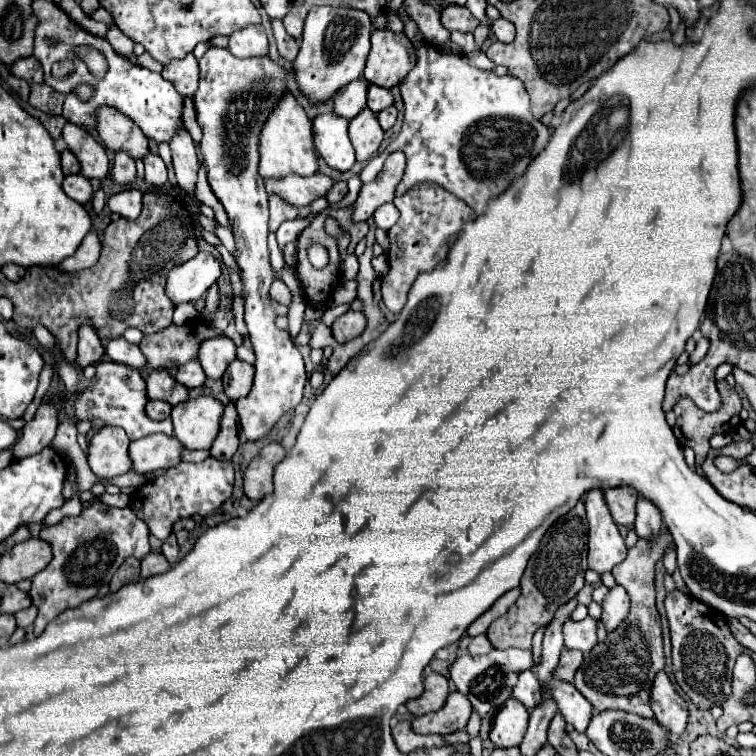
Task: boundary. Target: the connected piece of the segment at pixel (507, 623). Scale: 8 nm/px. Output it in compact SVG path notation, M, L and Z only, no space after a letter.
M580 501L568 515L560 517L542 537L542 543L538 547L538 551L530 557L528 567L522 575L520 581L520 597L518 601L508 609L506 615L502 615L498 621L494 621L488 629L488 639L492 643L492 647L496 649L506 649L506 647L520 647L520 649L532 649L532 635L548 625L554 617L554 613L566 605L570 599L574 599L578 595L578 591L584 587L584 571L586 571L586 553L588 553L588 519L586 519L586 511L584 511L584 503Z

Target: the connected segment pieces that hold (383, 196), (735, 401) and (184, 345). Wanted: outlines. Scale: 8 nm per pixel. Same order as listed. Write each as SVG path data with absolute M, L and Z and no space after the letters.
M396 151L392 153L382 171L378 173L378 177L374 181L368 181L362 185L360 195L354 203L354 221L364 221L370 219L372 213L394 199L394 189L400 183L402 175L404 175L404 167L406 167L406 155Z
M718 381L718 393L720 393L722 405L720 405L720 409L714 411L714 413L706 413L706 411L698 409L688 397L680 398L678 403L674 405L674 413L676 413L678 421L676 421L673 427L673 433L683 447L690 447L696 451L696 467L700 467L702 461L706 459L706 453L710 451L708 439L710 439L714 433L732 433L732 431L740 425L738 413L740 413L740 409L742 409L742 401L740 401L738 393L736 393L732 387L728 387L726 381Z
M194 319L186 325L170 325L158 333L144 335L140 351L152 369L174 369L196 359L202 339L224 335L204 319Z

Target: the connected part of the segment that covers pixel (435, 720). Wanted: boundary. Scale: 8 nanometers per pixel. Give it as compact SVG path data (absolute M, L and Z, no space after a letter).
M454 691L454 693L448 695L442 709L428 713L428 715L422 715L422 717L416 717L412 721L412 729L416 733L424 733L424 735L426 733L448 735L448 733L464 729L470 715L472 715L470 701L462 693Z

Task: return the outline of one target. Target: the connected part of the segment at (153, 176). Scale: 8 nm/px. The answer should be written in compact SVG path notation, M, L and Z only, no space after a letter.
M148 151L148 153L144 155L144 167L146 167L144 179L146 179L150 185L154 185L156 189L160 189L160 187L168 181L168 167L166 167L166 163L162 161L162 157L160 157L158 153Z

